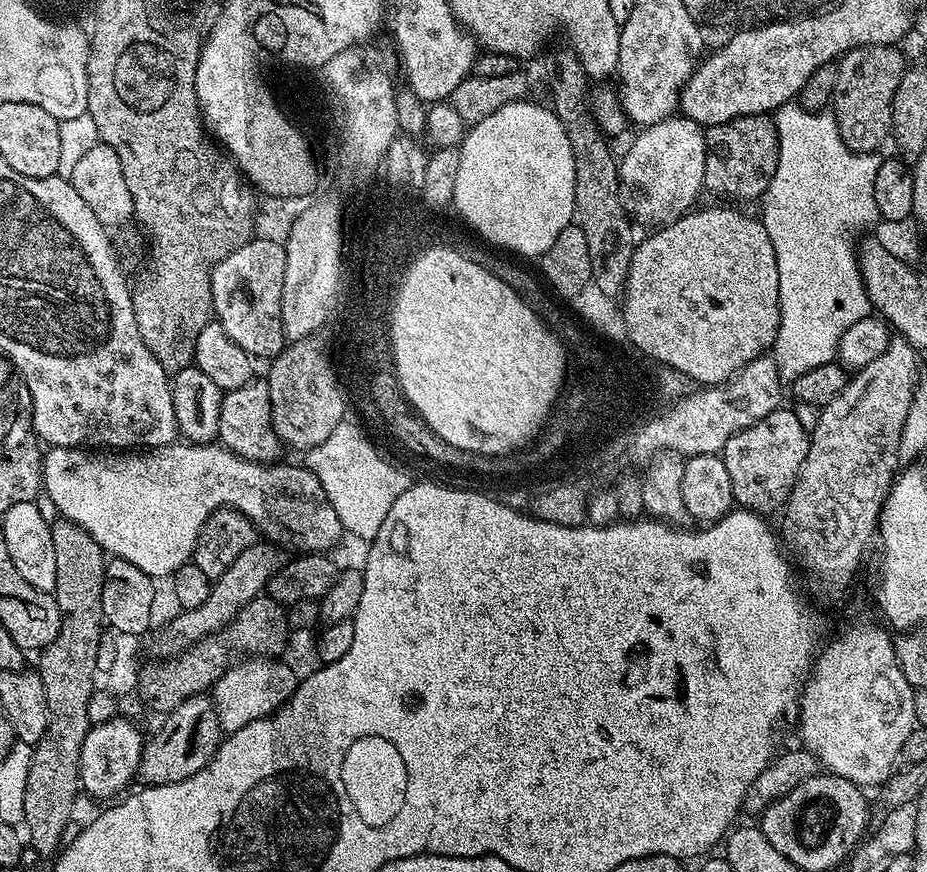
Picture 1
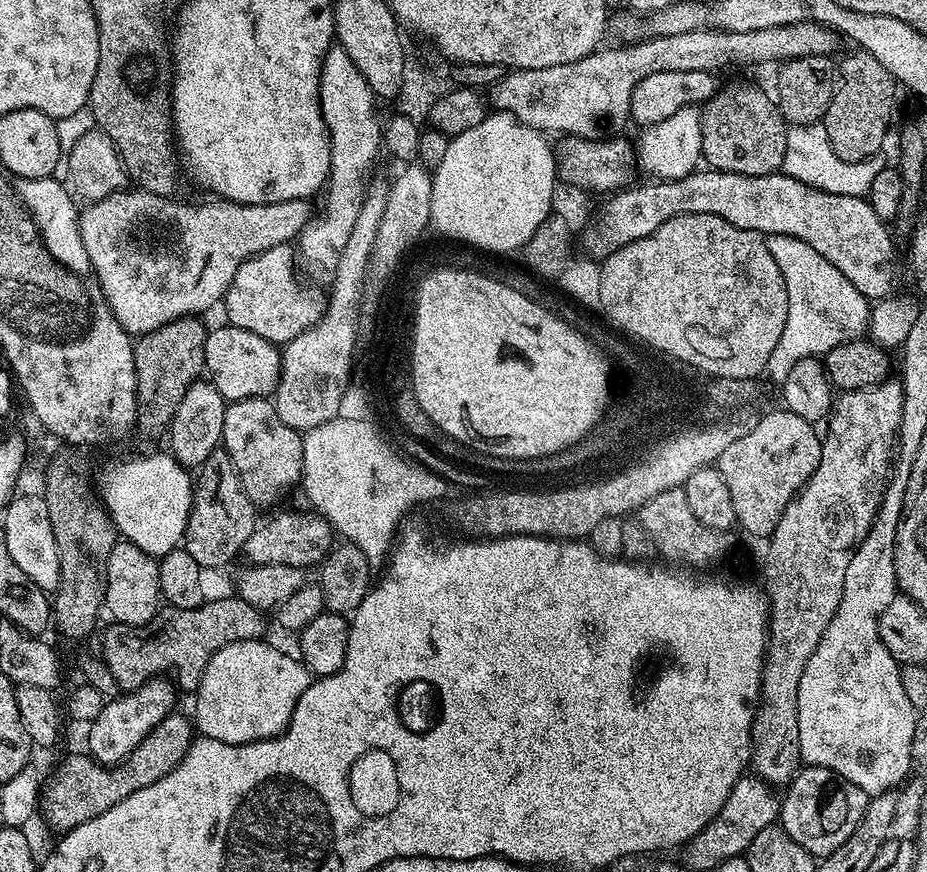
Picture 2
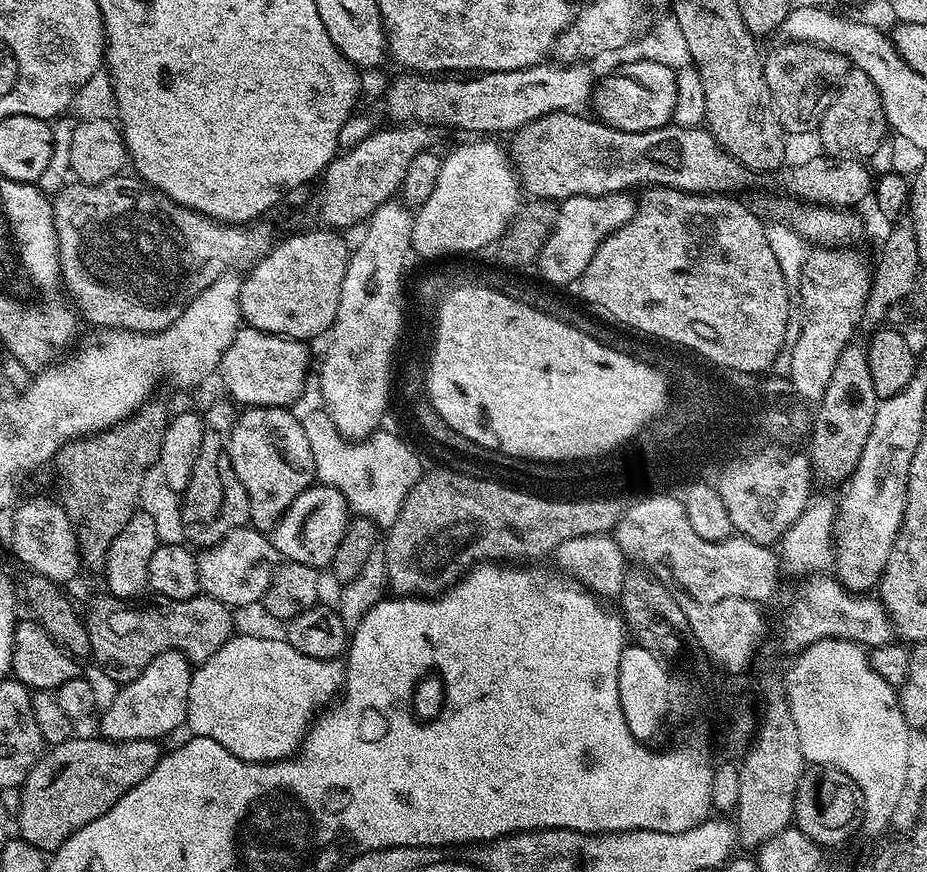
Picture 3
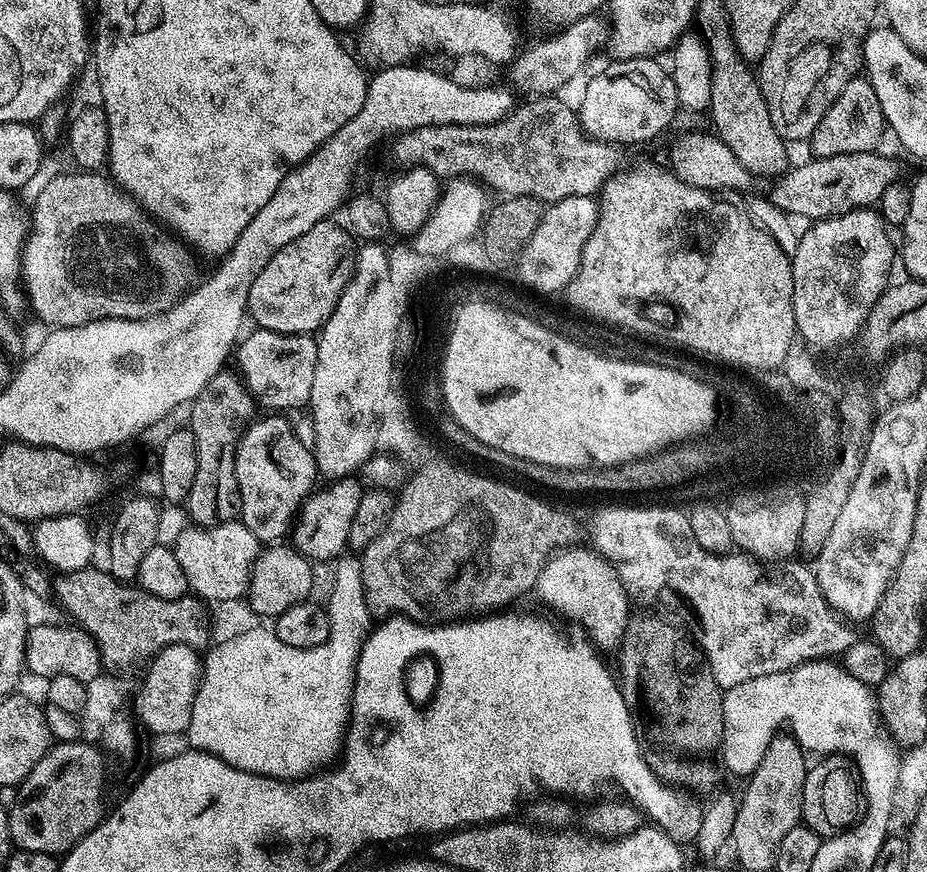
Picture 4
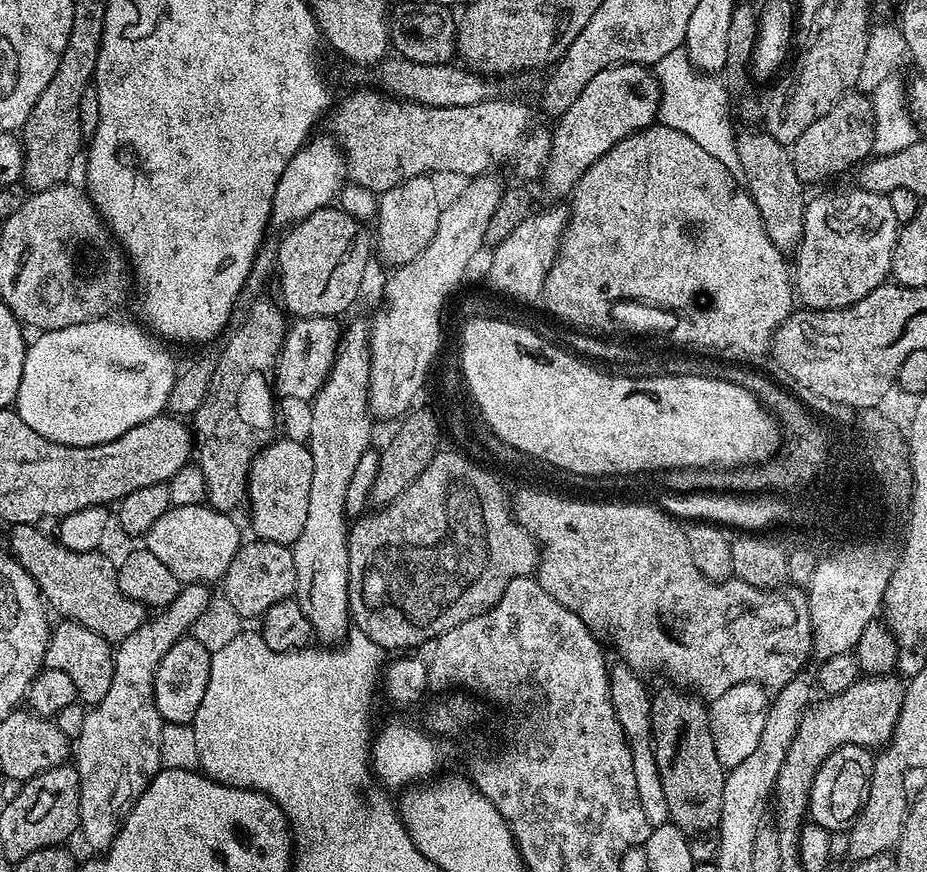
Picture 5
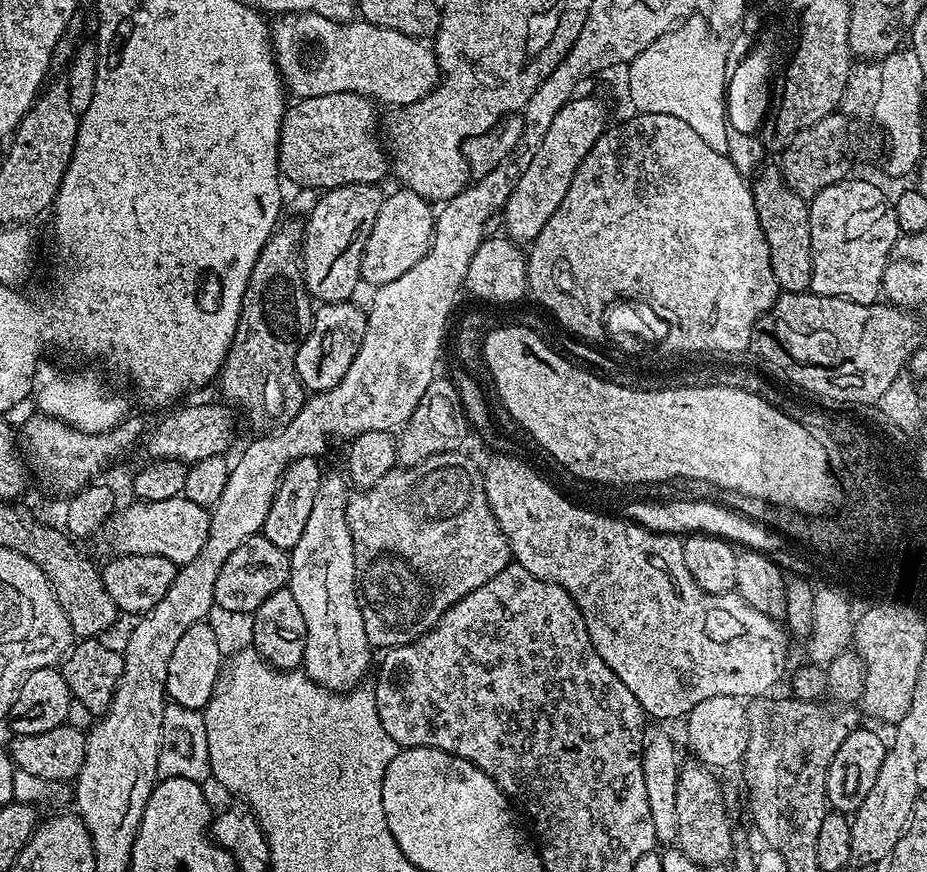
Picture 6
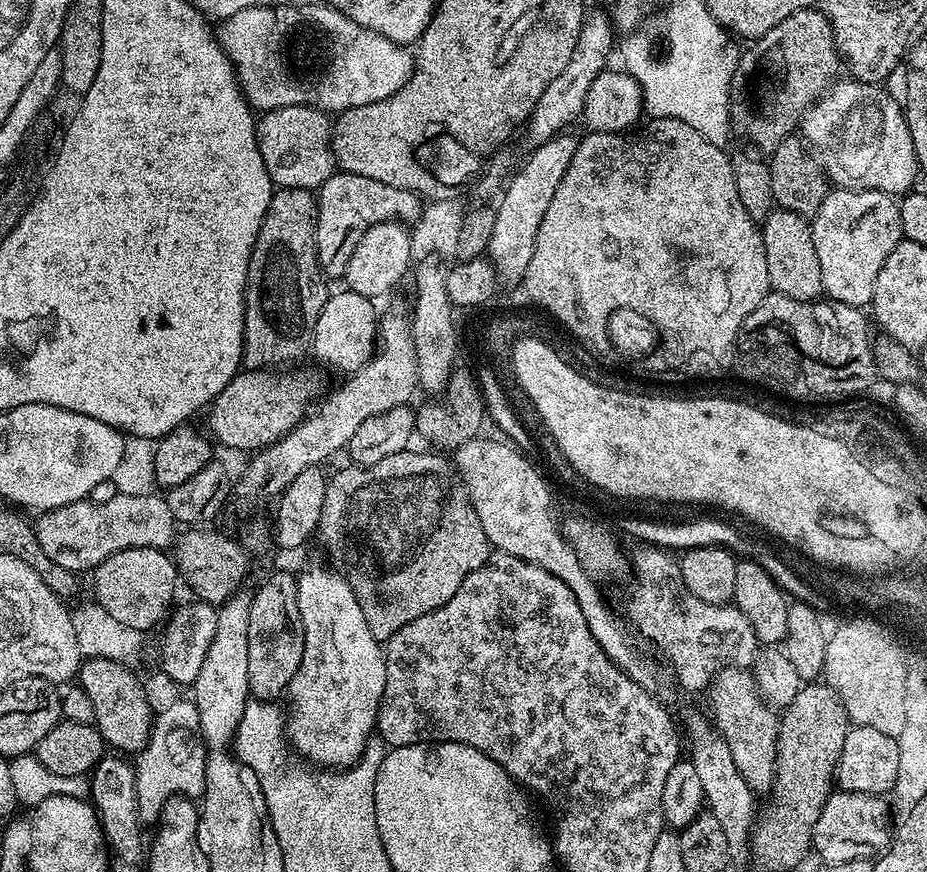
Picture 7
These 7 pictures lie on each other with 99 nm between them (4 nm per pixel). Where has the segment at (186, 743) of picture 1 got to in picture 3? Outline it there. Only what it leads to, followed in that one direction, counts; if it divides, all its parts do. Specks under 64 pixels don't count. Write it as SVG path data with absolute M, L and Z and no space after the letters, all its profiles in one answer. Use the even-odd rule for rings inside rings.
M76 734L66 742L51 745L20 788L20 808L14 813L19 839L45 854L55 852L86 822L102 818L122 794L134 790L158 766L162 755L161 745L154 740L113 742L93 736Z

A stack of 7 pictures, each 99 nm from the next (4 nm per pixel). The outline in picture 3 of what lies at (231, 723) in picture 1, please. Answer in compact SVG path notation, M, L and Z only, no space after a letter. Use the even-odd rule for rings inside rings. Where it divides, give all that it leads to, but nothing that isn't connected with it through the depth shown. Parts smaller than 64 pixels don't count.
M233 635L192 673L187 731L193 736L214 738L218 746L226 746L230 754L246 762L265 764L271 760L286 760L296 755L317 713L339 697L344 686L345 671L345 665L339 659L319 660L298 654L298 650L284 640Z

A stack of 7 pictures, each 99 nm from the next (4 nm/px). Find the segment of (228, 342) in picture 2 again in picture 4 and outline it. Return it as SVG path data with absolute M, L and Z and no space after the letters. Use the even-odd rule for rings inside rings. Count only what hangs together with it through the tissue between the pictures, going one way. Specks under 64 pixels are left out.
M256 328L239 341L234 360L240 363L239 373L252 393L252 399L264 410L300 408L309 403L314 381L314 370L318 363L317 337L312 334L288 336L285 332L271 332Z

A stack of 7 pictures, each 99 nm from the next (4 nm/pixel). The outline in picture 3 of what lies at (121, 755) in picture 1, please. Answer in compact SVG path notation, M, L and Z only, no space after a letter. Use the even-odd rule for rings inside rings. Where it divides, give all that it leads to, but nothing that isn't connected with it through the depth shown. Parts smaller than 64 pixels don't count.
M180 652L158 654L134 678L134 682L123 685L120 692L108 704L104 713L101 711L99 735L105 740L123 742L125 740L154 740L168 736L175 728L183 729L188 719L188 695L192 681L193 665Z

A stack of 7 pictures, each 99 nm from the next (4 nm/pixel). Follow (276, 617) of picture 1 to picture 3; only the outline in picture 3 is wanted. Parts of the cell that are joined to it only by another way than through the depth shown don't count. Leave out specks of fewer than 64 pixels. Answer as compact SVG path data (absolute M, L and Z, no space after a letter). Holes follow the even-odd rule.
M111 594L103 595L89 606L86 625L92 647L91 659L96 660L97 666L116 686L134 682L134 678L138 678L138 674L142 674L142 670L146 670L146 666L150 666L150 662L163 652L180 652L189 664L202 665L234 635L233 609L207 594L198 594L189 600L165 603L164 612L160 608L135 608L135 603L118 600Z

